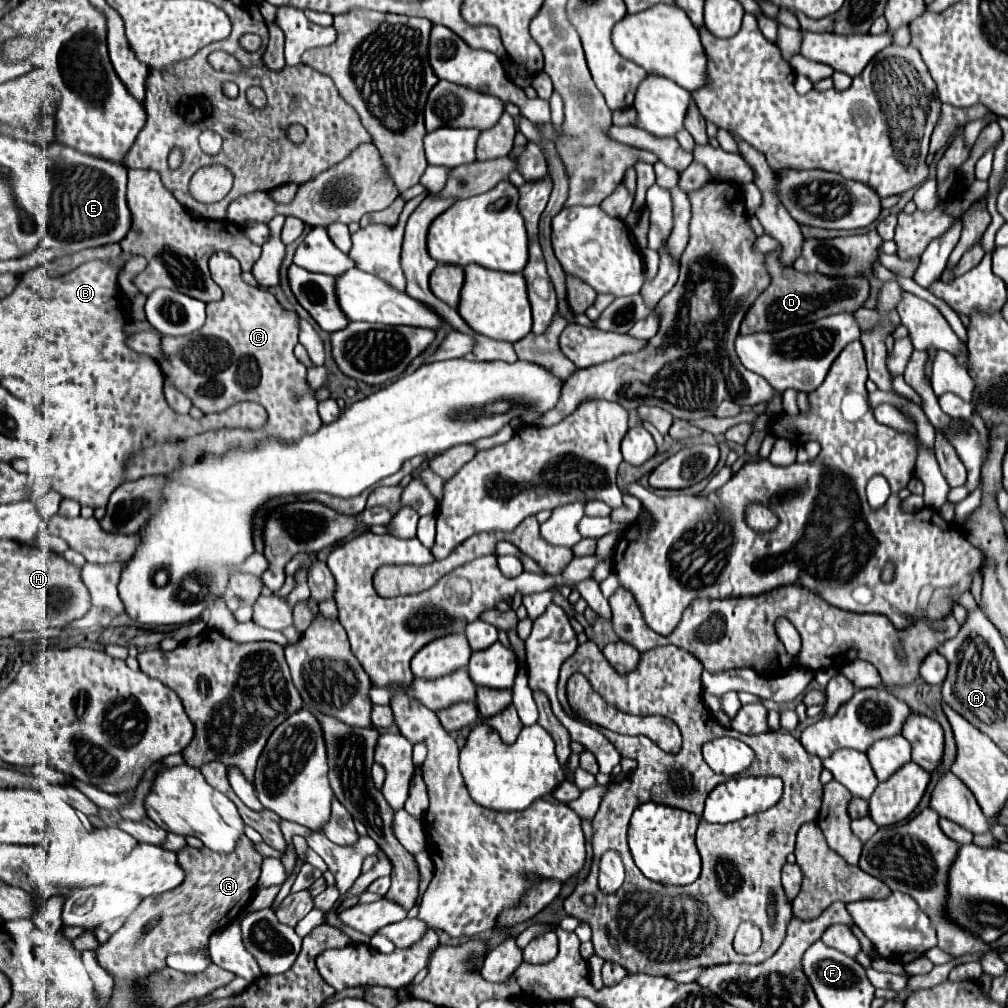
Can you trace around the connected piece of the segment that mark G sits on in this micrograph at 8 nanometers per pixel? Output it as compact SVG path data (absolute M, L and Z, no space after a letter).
M241 836L231 854L185 846L177 850L177 862L185 870L185 882L165 894L143 898L121 930L111 934L105 944L99 944L97 962L113 980L149 978L153 970L167 966L165 958L169 954L205 948L213 932L229 926L247 908L255 892L263 856L247 836Z

